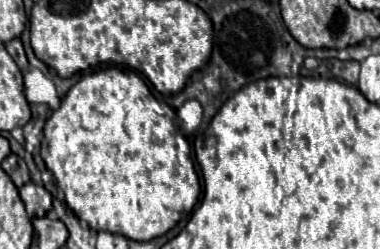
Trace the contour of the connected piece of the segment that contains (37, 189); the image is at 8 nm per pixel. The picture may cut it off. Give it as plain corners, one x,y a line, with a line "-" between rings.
29,181
19,189
19,195
27,207
29,217
43,217
51,209
51,195
43,185

